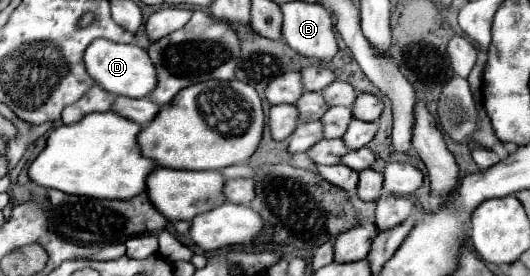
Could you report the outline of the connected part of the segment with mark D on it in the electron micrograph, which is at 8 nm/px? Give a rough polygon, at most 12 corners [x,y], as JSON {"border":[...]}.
{"border":[[97,39],[87,73],[113,95],[141,99],[157,87],[147,51]]}

